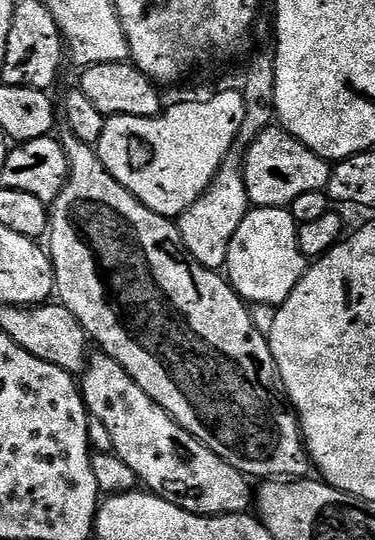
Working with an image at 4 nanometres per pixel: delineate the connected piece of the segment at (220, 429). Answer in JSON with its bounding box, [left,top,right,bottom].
[48,130,312,478]

